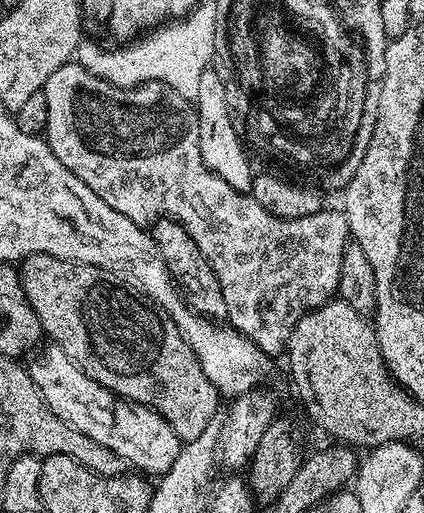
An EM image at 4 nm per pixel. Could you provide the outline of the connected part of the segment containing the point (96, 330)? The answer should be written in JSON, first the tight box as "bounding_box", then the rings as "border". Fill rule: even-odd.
{"bounding_box":[21,254,221,442],"border":[[[33,254],[21,264],[23,289],[33,306],[44,333],[74,362],[86,376],[105,386],[116,396],[151,408],[186,442],[200,437],[205,426],[216,419],[221,397],[213,382],[205,378],[197,354],[189,348],[181,332],[170,318],[154,303],[124,286],[111,273],[97,266],[78,264],[76,260],[58,260],[49,254]]]}

